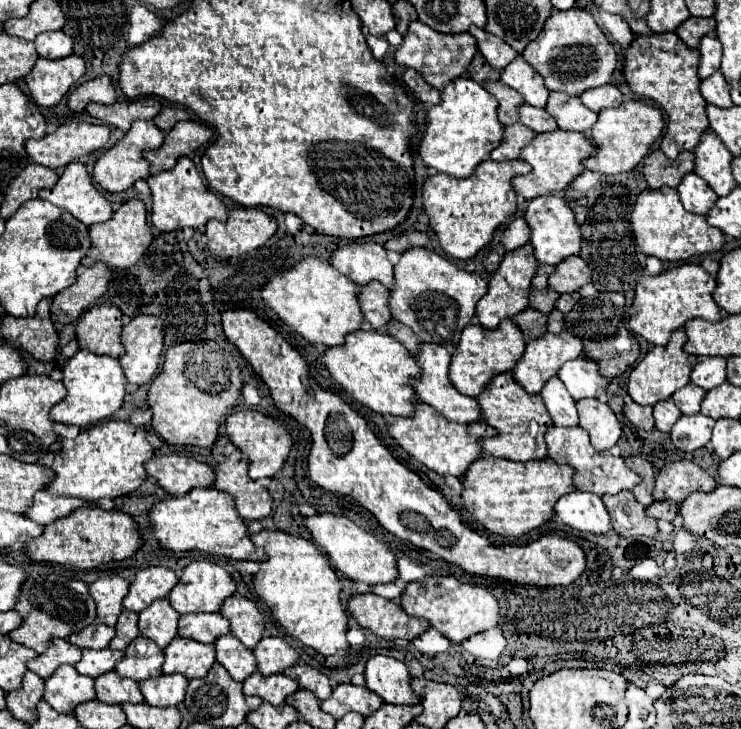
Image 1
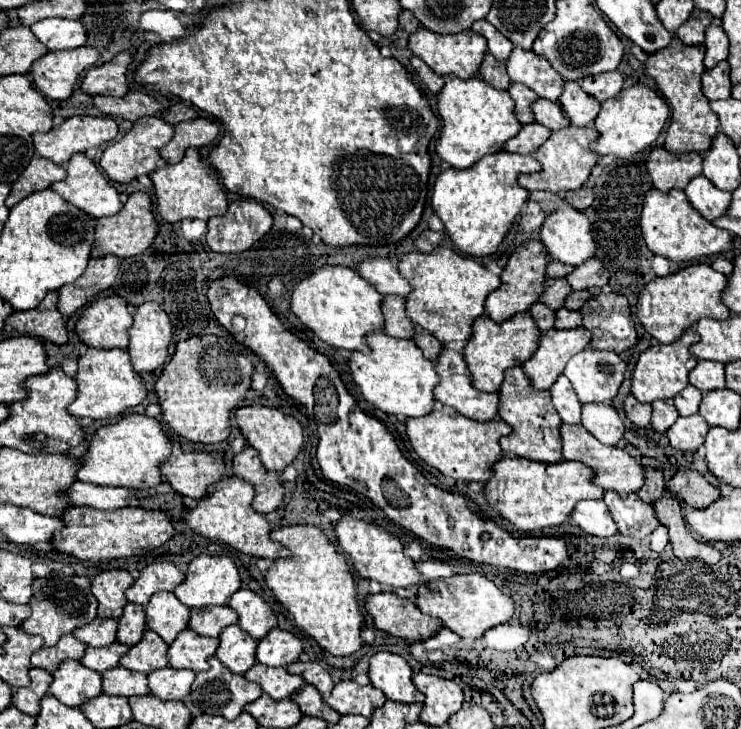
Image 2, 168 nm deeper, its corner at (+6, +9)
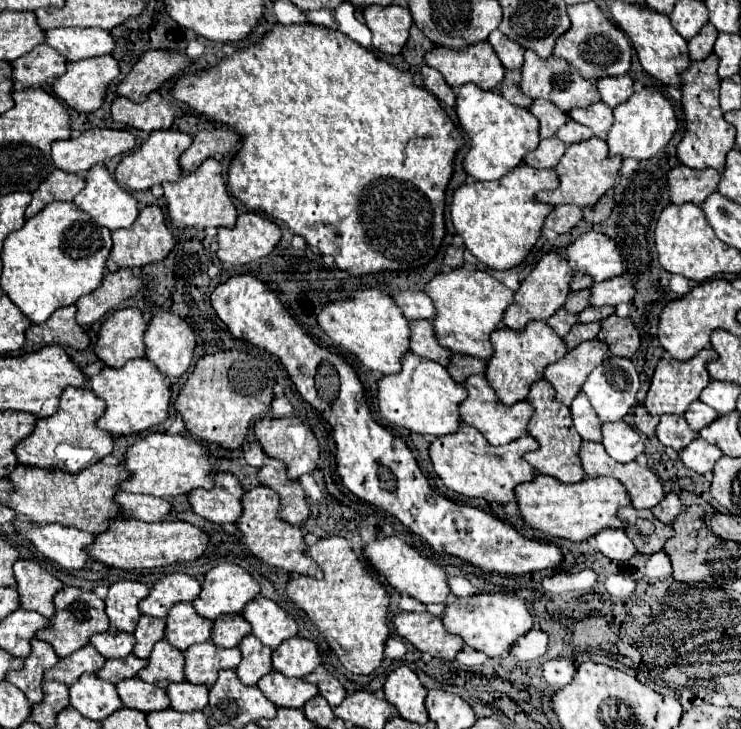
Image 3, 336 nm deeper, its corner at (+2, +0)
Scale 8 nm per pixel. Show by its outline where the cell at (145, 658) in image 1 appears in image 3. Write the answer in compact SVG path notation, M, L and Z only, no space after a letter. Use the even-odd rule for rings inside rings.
M159 641L153 647L149 665L139 673L139 679L149 681L157 687L167 687L169 683L185 681L185 659L179 649L173 649L169 641Z

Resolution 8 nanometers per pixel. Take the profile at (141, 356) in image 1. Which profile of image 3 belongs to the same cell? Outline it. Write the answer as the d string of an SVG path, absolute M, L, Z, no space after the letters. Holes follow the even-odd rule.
M163 311L157 313L145 333L147 359L169 381L179 379L193 364L196 338L193 328L179 315Z

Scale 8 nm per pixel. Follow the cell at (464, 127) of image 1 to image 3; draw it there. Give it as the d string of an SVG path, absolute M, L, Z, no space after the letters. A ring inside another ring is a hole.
M463 85L457 95L457 117L465 137L469 139L469 151L463 167L467 175L477 181L495 181L507 175L511 169L523 163L525 155L539 145L539 123L529 109L511 105L503 95L485 91L477 85Z

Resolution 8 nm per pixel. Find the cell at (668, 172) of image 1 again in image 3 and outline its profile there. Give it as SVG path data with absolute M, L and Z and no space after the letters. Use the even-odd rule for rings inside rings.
M679 165L669 171L669 195L671 203L695 203L701 205L711 193L717 191L717 183L721 173L715 169L691 169L687 165Z

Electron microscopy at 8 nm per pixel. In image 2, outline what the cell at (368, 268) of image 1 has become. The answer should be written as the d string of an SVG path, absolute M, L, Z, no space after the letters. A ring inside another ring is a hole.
M369 256L361 260L361 264L355 268L355 272L365 278L379 294L397 294L407 296L411 286L405 278L401 278L397 266L389 258L377 258Z

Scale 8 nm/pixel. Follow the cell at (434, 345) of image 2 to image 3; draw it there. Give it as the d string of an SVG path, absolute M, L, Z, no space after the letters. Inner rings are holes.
M453 353L453 361L451 361L451 367L449 367L449 373L451 373L451 377L457 383L463 383L469 375L477 375L477 373L483 375L485 367L487 367L487 363L481 361L481 359Z

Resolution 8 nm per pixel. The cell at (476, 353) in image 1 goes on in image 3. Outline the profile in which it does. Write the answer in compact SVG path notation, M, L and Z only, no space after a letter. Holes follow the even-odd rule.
M531 321L521 331L513 331L507 327L497 329L491 335L491 343L493 343L495 353L487 363L485 377L505 405L525 401L529 395L529 387L537 379L543 379L545 367L567 355L565 341L547 325L547 321Z

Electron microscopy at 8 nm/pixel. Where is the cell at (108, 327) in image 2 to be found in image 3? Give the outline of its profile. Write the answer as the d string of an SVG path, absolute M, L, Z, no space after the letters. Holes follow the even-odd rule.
M139 309L113 311L99 331L95 353L107 367L121 369L129 359L145 357L145 331L147 323Z

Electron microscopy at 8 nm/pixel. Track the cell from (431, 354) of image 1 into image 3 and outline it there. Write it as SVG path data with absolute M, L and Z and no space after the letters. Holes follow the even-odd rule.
M471 375L465 383L463 383L469 391L469 397L461 403L459 411L461 411L461 419L467 425L473 425L475 429L479 429L485 439L491 445L505 445L517 437L523 437L527 433L527 423L533 417L533 405L529 405L527 401L515 403L515 405L503 405L497 397L497 393L493 391L493 387L489 385L489 381L483 375Z

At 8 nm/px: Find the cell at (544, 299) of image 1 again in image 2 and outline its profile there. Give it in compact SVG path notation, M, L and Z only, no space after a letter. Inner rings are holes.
M547 278L545 280L545 290L541 292L541 298L539 302L543 302L545 306L549 306L551 310L557 310L563 306L563 300L565 296L571 292L569 284L565 278Z

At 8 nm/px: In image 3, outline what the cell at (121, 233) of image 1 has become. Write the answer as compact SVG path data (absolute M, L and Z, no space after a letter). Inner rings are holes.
M147 205L145 209L141 209L137 221L131 227L113 231L113 249L107 259L107 269L117 271L117 269L125 269L125 267L143 267L147 263L163 261L171 253L175 243L177 243L175 235L165 225L163 211L157 205Z

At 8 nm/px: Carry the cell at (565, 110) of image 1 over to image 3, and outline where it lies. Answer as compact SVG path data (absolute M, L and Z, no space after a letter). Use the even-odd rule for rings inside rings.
M603 101L595 103L595 105L589 105L589 107L585 107L585 109L573 109L569 115L571 115L571 119L575 119L577 123L591 127L593 133L595 133L599 139L605 139L605 137L607 137L607 131L609 131L611 125L613 125L613 111L611 111L611 107L607 107Z

